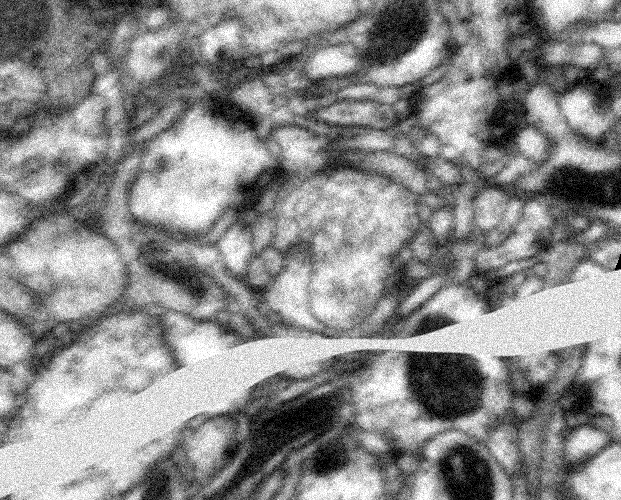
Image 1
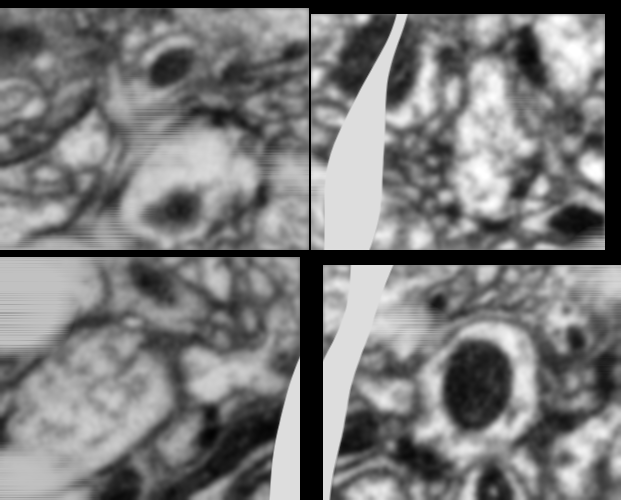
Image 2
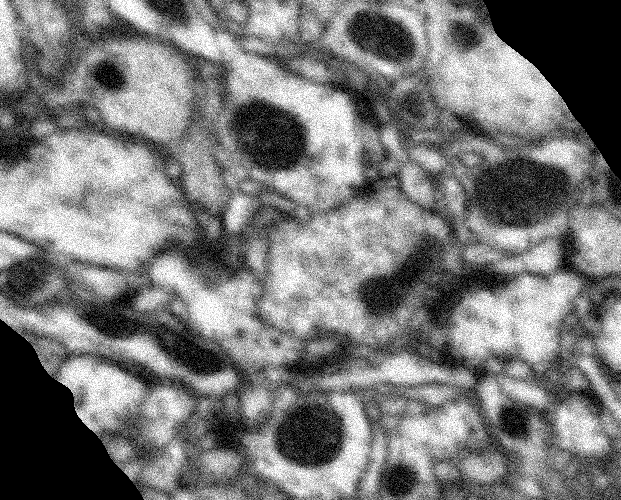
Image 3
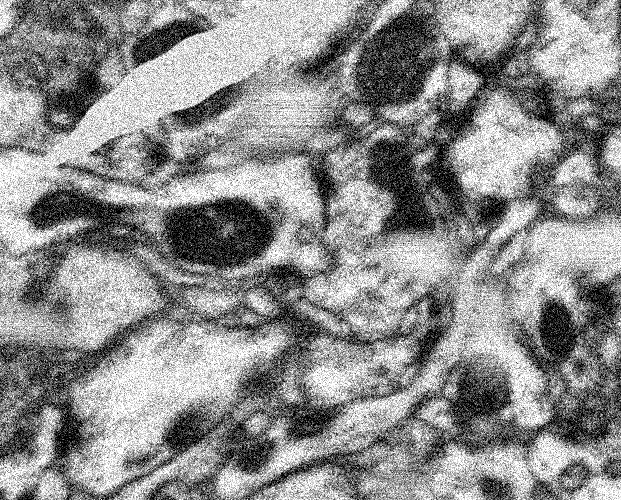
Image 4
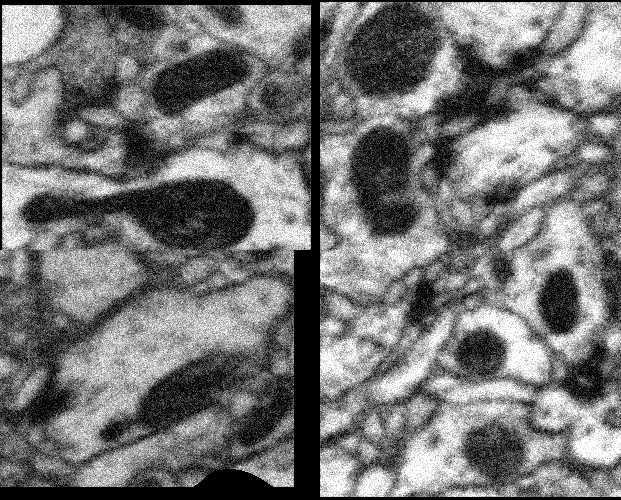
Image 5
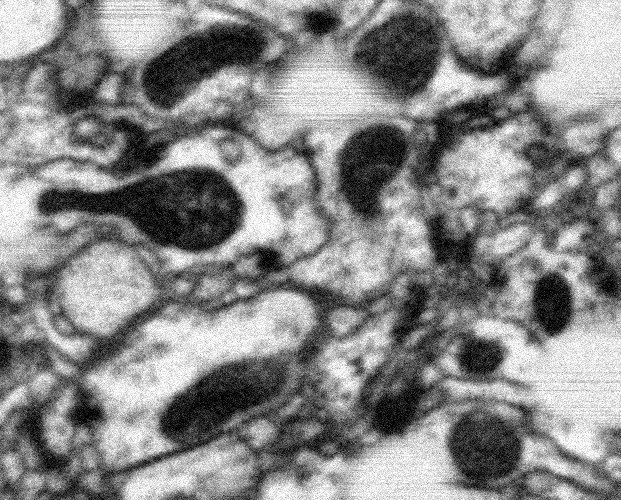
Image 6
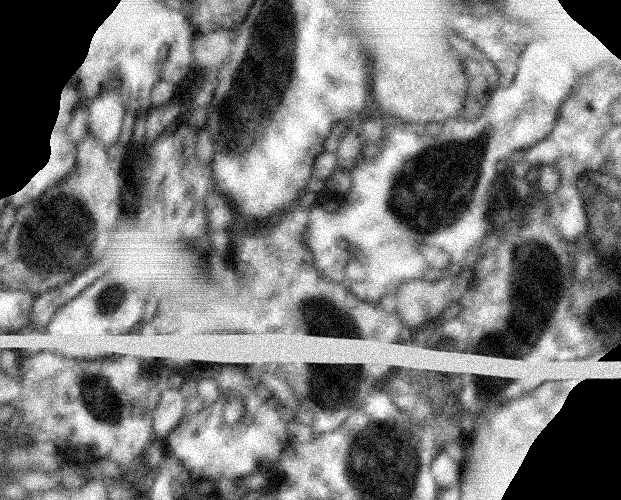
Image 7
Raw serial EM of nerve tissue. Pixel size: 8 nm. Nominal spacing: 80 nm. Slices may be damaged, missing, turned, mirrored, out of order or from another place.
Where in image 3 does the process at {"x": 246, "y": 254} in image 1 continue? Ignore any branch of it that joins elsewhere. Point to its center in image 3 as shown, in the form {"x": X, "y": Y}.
{"x": 239, "y": 211}

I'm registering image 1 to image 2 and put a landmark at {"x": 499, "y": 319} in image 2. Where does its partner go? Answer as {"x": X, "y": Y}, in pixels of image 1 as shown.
{"x": 462, "y": 292}

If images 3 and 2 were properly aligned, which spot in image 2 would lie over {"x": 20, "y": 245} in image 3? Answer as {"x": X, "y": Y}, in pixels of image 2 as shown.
{"x": 91, "y": 486}

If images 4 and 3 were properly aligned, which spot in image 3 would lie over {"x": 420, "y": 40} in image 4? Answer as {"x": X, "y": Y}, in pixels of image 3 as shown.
{"x": 548, "y": 202}

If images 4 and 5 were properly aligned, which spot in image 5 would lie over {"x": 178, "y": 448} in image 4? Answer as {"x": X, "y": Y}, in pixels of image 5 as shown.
{"x": 161, "y": 419}

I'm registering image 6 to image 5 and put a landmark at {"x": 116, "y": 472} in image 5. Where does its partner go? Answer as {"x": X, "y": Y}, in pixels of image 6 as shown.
{"x": 146, "y": 488}

